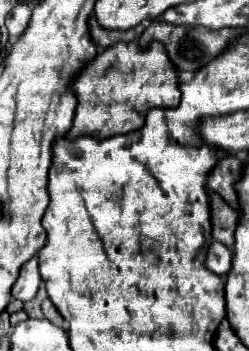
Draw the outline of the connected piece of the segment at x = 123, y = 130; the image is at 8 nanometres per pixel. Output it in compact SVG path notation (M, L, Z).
M118 42L98 54L92 62L84 66L72 84L76 92L78 106L68 140L82 134L94 138L110 138L116 134L128 134L144 126L146 112L152 108L176 108L180 102L180 80L172 60L160 44L152 44L148 52L140 52L136 42Z

